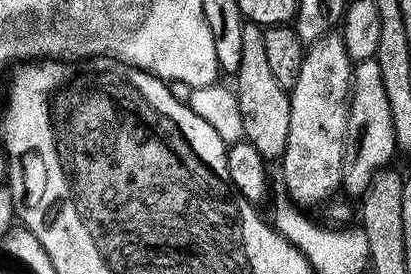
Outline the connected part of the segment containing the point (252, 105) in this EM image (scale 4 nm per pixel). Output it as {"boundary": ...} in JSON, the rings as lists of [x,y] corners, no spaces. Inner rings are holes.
{"boundary":[[[246,22],[240,47],[240,68],[236,75],[236,95],[239,102],[240,118],[243,121],[245,141],[256,148],[263,159],[281,159],[288,144],[288,119],[290,116],[290,96],[280,88],[272,68],[268,64],[264,49],[264,29],[254,22]]]}

